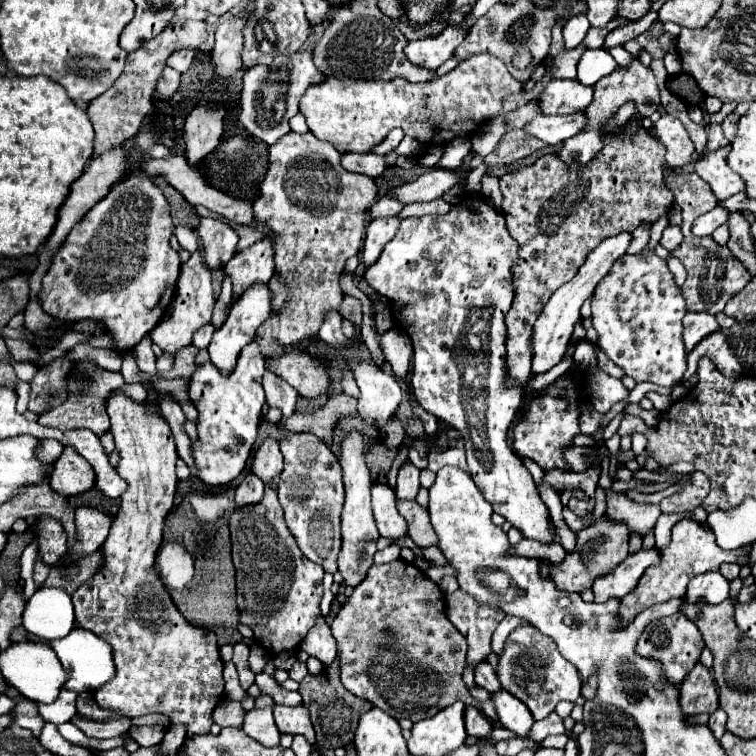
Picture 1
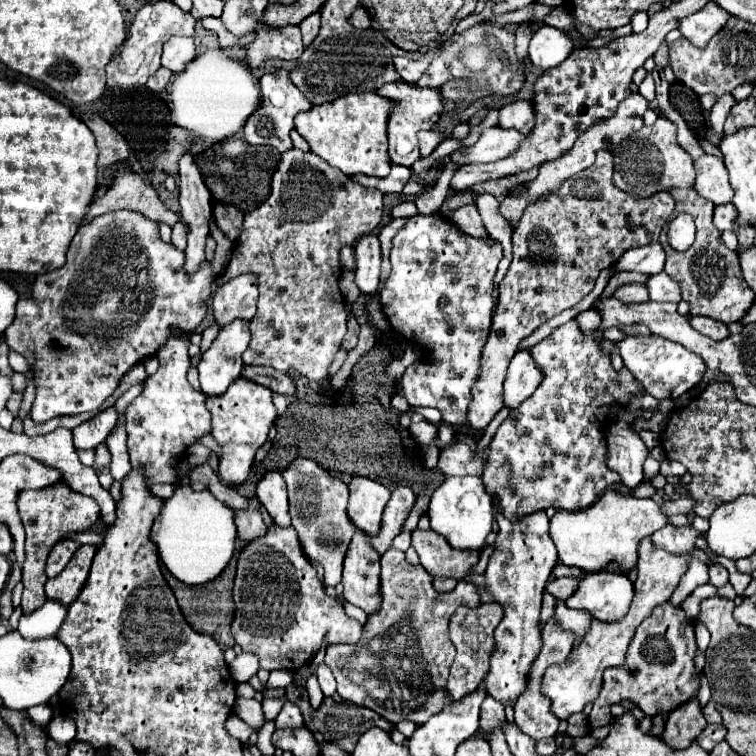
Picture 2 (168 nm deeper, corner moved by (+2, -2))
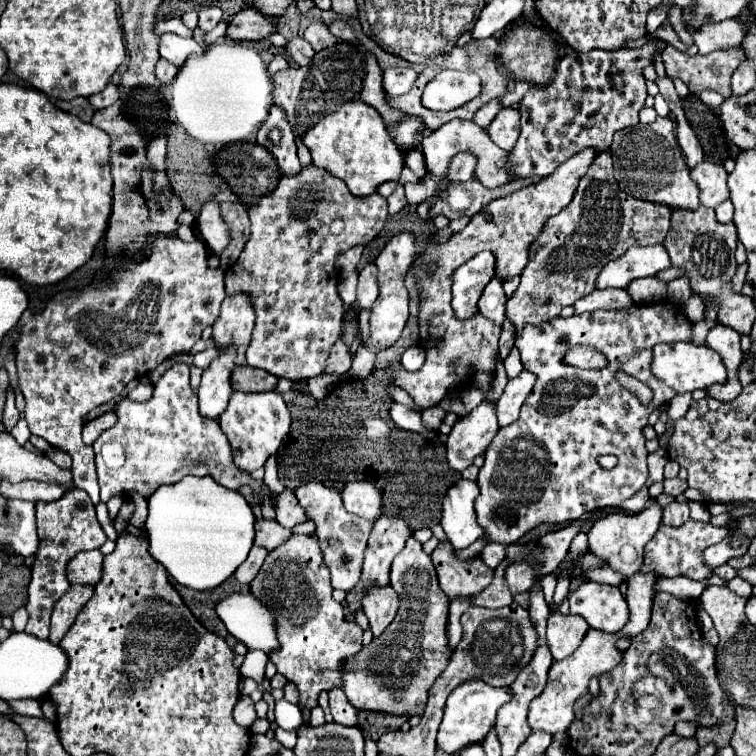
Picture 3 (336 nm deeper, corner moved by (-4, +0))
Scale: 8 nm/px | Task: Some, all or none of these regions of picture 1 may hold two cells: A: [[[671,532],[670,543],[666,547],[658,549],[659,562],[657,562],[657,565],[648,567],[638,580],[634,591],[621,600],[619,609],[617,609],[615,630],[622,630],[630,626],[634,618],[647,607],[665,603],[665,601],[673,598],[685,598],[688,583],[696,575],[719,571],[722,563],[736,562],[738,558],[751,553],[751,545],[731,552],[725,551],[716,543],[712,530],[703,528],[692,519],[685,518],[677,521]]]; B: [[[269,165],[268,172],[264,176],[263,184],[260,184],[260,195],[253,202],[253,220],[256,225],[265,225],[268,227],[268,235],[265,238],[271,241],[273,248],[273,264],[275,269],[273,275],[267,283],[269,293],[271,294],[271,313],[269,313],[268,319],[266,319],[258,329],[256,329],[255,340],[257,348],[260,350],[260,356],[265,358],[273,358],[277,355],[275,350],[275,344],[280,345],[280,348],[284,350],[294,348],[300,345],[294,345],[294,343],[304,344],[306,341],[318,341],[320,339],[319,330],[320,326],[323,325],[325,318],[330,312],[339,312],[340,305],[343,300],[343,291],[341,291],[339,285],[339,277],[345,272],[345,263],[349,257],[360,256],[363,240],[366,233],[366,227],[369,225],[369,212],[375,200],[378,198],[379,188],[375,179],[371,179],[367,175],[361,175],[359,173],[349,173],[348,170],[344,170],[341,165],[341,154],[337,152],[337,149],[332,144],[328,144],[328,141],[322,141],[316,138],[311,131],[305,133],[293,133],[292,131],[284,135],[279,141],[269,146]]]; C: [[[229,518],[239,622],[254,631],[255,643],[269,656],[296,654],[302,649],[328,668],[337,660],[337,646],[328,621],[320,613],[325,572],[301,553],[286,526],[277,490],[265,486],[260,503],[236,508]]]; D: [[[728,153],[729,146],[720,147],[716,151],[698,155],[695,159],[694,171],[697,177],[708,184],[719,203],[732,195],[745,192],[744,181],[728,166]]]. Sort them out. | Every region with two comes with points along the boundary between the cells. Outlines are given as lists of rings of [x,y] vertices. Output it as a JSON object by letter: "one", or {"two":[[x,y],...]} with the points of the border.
{"A":"one","B":"one","C":{"two":[[321,616],[307,631],[299,645],[300,648]]},"D":"one"}

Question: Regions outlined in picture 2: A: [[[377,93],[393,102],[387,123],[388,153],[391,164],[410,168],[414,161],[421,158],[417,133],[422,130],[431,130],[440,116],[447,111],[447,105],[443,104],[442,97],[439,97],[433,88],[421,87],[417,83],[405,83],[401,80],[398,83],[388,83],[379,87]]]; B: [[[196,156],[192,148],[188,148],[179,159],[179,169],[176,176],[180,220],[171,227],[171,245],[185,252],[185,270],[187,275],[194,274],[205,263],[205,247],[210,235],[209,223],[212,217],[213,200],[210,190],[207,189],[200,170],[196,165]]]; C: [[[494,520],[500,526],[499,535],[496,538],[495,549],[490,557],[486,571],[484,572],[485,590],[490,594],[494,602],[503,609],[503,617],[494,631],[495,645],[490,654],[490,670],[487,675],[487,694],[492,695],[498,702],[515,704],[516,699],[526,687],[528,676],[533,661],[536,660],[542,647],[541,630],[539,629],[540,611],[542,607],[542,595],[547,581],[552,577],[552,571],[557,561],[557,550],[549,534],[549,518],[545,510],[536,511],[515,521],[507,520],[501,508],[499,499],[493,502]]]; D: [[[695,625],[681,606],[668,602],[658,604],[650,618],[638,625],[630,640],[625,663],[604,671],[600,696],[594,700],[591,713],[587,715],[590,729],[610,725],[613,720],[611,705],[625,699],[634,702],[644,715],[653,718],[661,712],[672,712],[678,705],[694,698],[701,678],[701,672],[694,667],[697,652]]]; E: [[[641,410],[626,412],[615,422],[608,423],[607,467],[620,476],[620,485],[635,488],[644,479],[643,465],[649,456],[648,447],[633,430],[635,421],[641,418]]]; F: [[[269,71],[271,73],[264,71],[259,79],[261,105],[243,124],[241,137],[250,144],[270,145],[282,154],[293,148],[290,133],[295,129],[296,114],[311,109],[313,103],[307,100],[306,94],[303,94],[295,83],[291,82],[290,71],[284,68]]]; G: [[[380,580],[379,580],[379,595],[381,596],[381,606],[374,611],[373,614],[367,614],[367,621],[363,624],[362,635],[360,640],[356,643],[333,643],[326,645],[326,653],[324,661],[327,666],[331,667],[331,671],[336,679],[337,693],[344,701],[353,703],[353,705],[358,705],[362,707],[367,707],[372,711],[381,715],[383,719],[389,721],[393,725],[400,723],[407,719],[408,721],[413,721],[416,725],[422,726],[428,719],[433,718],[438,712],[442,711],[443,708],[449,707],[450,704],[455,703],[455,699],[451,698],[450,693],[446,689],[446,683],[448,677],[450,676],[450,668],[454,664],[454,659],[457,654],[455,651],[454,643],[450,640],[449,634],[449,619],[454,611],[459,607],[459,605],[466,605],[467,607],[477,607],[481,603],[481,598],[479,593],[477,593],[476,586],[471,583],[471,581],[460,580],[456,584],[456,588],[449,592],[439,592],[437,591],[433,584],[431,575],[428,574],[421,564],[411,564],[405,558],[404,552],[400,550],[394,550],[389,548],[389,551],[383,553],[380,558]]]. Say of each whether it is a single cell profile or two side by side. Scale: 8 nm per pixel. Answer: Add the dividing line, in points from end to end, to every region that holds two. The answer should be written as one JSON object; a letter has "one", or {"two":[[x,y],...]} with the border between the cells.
{"A":"one","B":{"two":[[180,221],[187,228],[185,251]]},"C":"one","D":"one","E":"one","F":"one","G":"one"}

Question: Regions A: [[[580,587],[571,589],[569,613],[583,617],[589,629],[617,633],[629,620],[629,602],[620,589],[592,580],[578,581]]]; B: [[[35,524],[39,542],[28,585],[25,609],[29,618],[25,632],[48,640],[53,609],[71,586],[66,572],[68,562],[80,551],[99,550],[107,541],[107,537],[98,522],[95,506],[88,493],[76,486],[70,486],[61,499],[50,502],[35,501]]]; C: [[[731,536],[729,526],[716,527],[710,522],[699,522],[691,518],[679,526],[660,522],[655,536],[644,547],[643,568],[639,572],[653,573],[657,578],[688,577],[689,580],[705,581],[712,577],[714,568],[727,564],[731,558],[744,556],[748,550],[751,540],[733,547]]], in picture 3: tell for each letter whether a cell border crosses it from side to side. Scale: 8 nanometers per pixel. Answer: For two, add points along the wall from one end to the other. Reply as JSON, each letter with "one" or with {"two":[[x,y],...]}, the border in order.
{"A":"one","B":"one","C":{"two":[[729,532],[721,540],[708,546],[703,551],[704,562],[712,570]]}}

